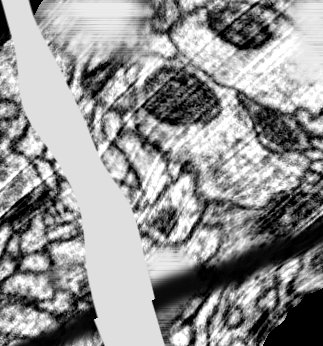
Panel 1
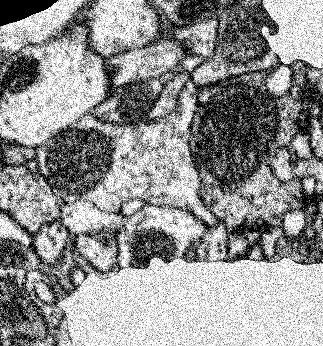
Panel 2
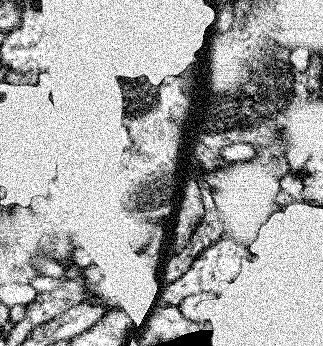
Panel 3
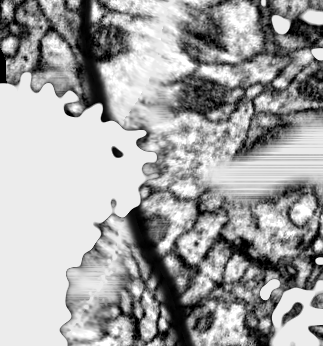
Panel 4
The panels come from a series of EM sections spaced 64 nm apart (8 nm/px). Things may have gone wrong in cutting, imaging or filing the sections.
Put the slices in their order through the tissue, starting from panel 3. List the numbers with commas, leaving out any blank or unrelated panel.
3, 2, 4, 1

